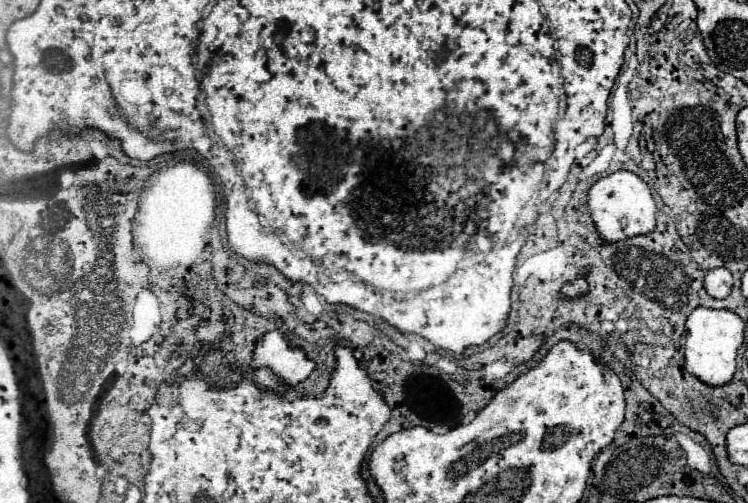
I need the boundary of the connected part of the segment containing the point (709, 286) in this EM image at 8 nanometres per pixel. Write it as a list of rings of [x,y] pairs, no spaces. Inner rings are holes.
[[[724,267],[710,269],[704,277],[704,289],[708,291],[708,295],[712,295],[716,299],[728,297],[728,293],[732,289],[732,273]]]

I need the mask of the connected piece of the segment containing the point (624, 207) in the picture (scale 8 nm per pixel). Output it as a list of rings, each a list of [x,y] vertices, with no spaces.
[[[616,171],[598,179],[588,191],[588,209],[600,237],[608,243],[652,233],[656,227],[656,203],[650,187],[630,171]]]

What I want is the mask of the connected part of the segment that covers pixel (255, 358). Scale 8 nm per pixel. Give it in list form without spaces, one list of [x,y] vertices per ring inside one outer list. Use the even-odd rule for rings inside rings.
[[[280,329],[268,331],[256,341],[250,367],[270,367],[278,381],[290,387],[300,385],[316,371],[316,363],[306,351],[302,347],[292,347],[290,339]]]

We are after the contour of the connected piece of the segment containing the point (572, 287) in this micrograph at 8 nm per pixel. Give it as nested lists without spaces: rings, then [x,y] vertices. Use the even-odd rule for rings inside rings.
[[[576,279],[576,281],[566,283],[566,285],[562,287],[562,295],[564,295],[564,297],[576,297],[576,295],[580,295],[580,293],[584,293],[584,291],[586,291],[586,281],[584,281],[584,279]]]

